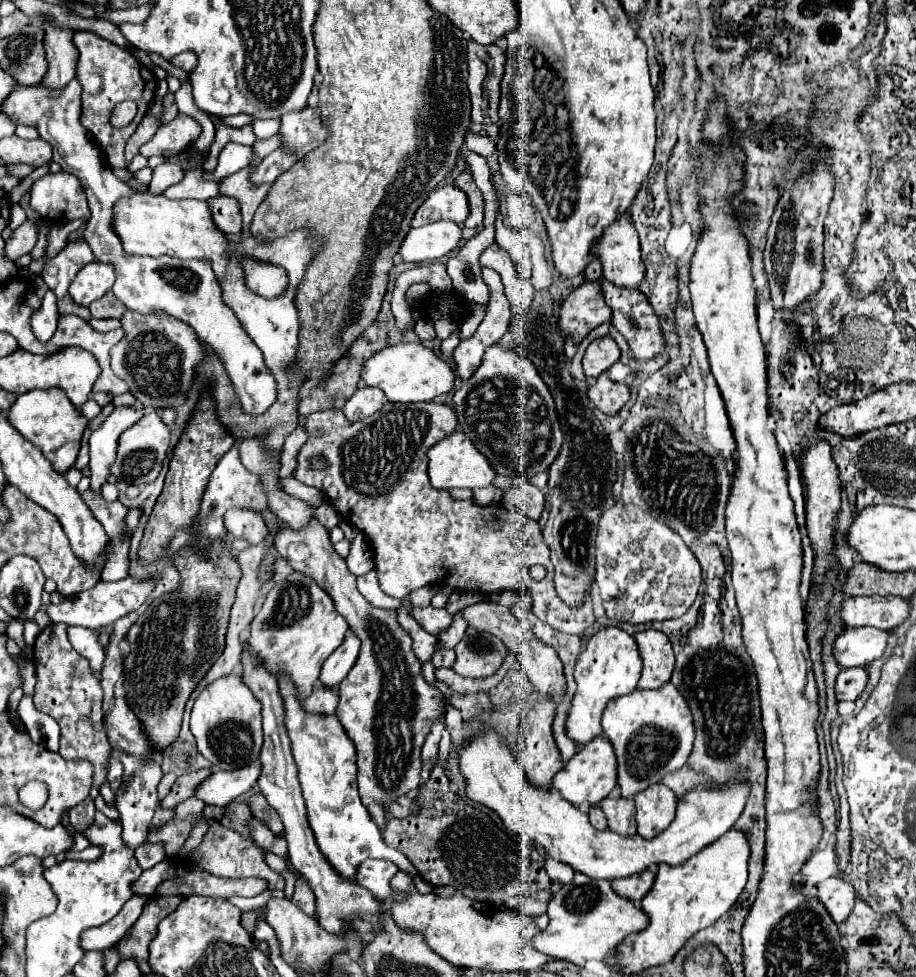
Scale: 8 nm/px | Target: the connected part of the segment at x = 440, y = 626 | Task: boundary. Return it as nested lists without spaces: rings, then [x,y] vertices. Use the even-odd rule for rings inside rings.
[[[414,606],[410,610],[410,614],[424,630],[428,630],[434,636],[438,636],[442,630],[446,630],[452,622],[452,616],[444,608],[434,608],[434,606],[424,606],[424,608]]]

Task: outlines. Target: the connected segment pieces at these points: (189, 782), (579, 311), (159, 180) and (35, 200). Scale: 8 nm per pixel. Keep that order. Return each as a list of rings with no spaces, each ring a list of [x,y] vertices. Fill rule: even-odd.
[[[204,768],[204,770],[198,770],[198,772],[190,772],[190,774],[180,776],[180,778],[174,782],[170,794],[160,802],[160,806],[164,806],[164,808],[176,808],[182,800],[192,798],[194,792],[196,792],[196,788],[198,788],[210,774],[212,774],[212,770],[210,770],[210,768]]]
[[[584,282],[562,302],[558,314],[558,328],[564,338],[570,336],[574,344],[580,344],[580,340],[590,330],[608,322],[610,318],[612,310],[604,304],[600,282]]]
[[[166,162],[166,164],[156,166],[156,168],[154,168],[154,178],[152,178],[152,182],[150,182],[152,194],[162,194],[168,186],[178,184],[178,182],[182,180],[182,176],[184,176],[184,172],[182,172],[182,168],[176,166],[176,164]]]
[[[68,172],[46,174],[32,184],[30,206],[42,218],[52,222],[62,220],[90,220],[86,194],[76,176]]]

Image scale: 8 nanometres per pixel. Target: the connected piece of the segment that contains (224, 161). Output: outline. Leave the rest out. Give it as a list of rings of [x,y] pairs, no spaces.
[[[230,142],[220,150],[218,168],[214,172],[206,172],[204,178],[220,182],[220,178],[224,174],[232,174],[232,172],[238,172],[240,168],[250,166],[250,160],[252,160],[252,146],[242,146],[242,144]]]

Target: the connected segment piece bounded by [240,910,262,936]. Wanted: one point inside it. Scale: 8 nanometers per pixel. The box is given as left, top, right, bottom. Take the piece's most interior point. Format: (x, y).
(249, 919)

